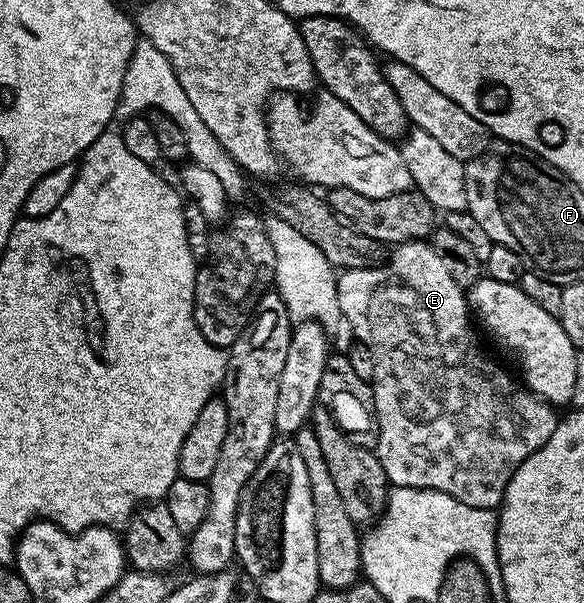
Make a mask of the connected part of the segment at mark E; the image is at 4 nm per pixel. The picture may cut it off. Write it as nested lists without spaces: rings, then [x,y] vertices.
[[[430,241],[401,242],[392,250],[395,251],[392,254],[390,251],[389,257],[382,264],[367,265],[359,269],[344,269],[337,278],[339,307],[343,309],[346,325],[351,325],[352,332],[356,334],[354,337],[373,352],[375,365],[373,385],[379,425],[379,442],[374,446],[374,452],[381,460],[381,468],[385,468],[385,476],[392,487],[408,486],[409,488],[440,490],[453,496],[461,504],[469,504],[473,508],[495,510],[503,504],[505,488],[513,472],[517,472],[520,464],[529,456],[533,456],[533,452],[537,452],[537,448],[541,448],[541,444],[545,444],[549,436],[553,436],[560,415],[556,407],[545,399],[538,398],[516,375],[515,379],[509,371],[502,370],[493,359],[483,355],[483,350],[479,347],[479,338],[475,335],[476,327],[469,313],[468,295],[464,287],[459,286],[457,280],[453,280],[453,276],[449,276],[449,268],[445,268],[441,256],[437,256]]]

